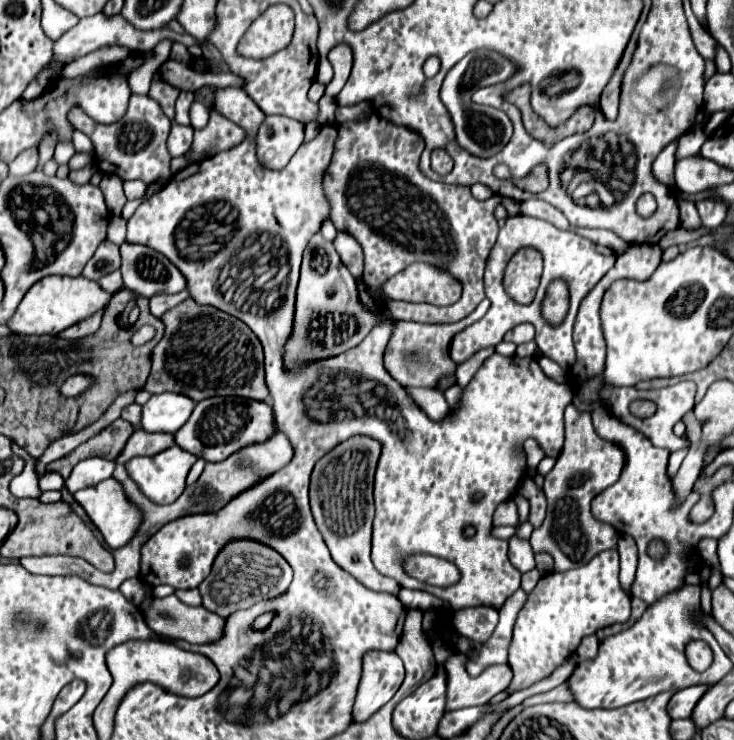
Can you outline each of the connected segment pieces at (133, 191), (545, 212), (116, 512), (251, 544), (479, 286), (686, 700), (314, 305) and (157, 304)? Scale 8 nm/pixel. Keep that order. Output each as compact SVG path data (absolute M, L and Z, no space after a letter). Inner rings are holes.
M129 180L129 182L123 184L123 188L125 188L125 196L127 196L127 200L133 200L133 198L141 198L141 196L145 194L147 184L141 182L141 180Z
M533 198L533 200L527 200L527 202L521 202L521 214L525 214L525 216L535 216L535 218L543 218L543 220L555 224L555 226L561 228L561 230L567 230L567 228L569 228L569 222L567 222L567 218L563 216L561 210L553 208L553 206L547 204L547 202L535 200L535 198Z
M107 478L96 486L78 490L73 496L99 530L109 549L116 550L129 544L129 540L137 534L143 520L141 508L137 508L137 504L127 498L121 482L115 478Z
M241 538L235 540L235 544L227 544L227 548L221 550L221 572L219 576L207 576L199 584L199 592L203 596L203 606L211 608L211 612L219 614L221 618L227 618L235 610L249 608L261 600L275 598L287 590L291 584L291 566L281 560L281 554L275 552L273 548L251 540L251 538ZM239 576L251 578L251 582L239 582Z
M375 112L365 120L345 122L337 130L333 160L323 178L323 192L329 202L331 222L335 224L335 228L353 234L363 246L365 252L363 284L367 288L383 286L395 272L403 270L411 262L427 262L427 264L441 266L453 272L453 276L461 280L463 296L459 304L445 306L443 316L393 316L393 318L413 320L413 322L457 322L467 314L471 314L477 308L477 304L485 298L483 270L489 250L493 248L499 232L497 218L493 212L503 202L503 198L495 194L489 200L481 202L471 196L467 186L429 180L417 168L423 148L425 142L415 130L397 126L387 118L379 118Z
M707 684L689 686L675 694L675 698L669 702L669 715L673 720L689 718L697 702L703 698L703 694L709 690Z
M315 234L303 254L303 264L301 264L301 280L299 280L299 288L297 288L297 308L295 308L295 326L293 326L293 336L289 338L289 348L285 352L285 362L293 364L295 358L303 364L307 360L317 360L317 358L329 358L329 356L337 356L353 346L357 346L377 324L383 322L383 316L379 316L377 312L373 312L367 304L361 302L359 298L359 288L357 282L353 280L353 276L349 274L349 270L341 264L335 248L331 242L327 242L325 238L321 238L321 234ZM317 312L347 312L351 316L355 316L357 320L357 332L353 336L349 336L349 340L345 340L345 344L333 344L333 348L311 340L311 322L313 322L313 314Z
M183 290L183 292L179 292L179 294L173 294L173 296L169 296L169 294L157 294L157 296L151 296L149 306L151 306L153 316L161 318L167 310L175 308L175 306L181 304L185 298L189 298L189 292L187 292L187 290Z

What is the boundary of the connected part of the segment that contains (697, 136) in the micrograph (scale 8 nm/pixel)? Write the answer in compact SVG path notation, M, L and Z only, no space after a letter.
M691 128L687 130L681 138L679 138L679 146L675 152L675 160L683 158L683 156L693 156L699 152L701 144L705 142L705 132L701 128Z

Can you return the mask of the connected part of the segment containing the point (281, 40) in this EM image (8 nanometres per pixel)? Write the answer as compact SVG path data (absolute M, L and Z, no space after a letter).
M289 6L267 8L245 32L239 52L249 58L263 59L279 52L293 36L293 10Z

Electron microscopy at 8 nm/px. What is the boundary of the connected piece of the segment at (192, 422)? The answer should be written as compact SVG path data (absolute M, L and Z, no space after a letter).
M213 396L195 404L193 416L175 432L175 444L207 462L223 462L245 446L269 440L275 432L273 408L267 402L241 396Z

